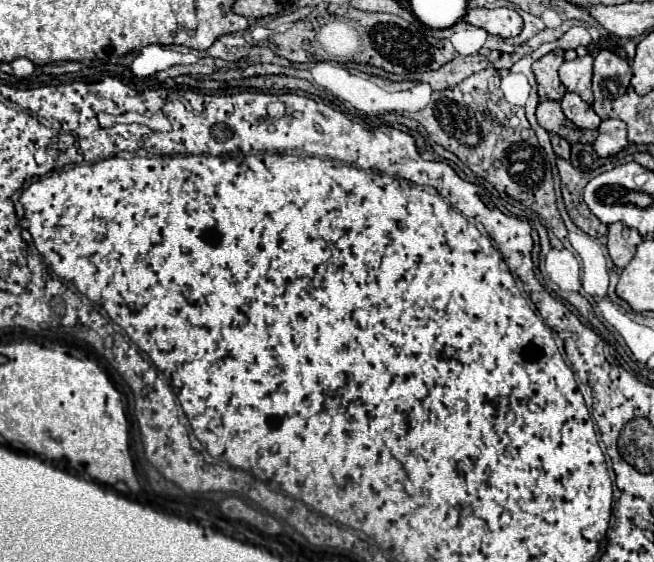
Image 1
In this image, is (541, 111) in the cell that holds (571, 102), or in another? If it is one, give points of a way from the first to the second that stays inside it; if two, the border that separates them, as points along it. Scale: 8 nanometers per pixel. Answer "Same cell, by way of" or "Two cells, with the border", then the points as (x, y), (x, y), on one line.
Two cells, with the border (560, 101), (562, 110), (564, 111), (566, 118), (568, 118), (568, 120), (571, 120), (574, 124), (576, 124), (578, 128), (590, 130), (598, 129)

